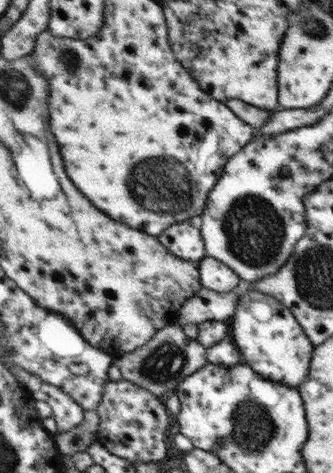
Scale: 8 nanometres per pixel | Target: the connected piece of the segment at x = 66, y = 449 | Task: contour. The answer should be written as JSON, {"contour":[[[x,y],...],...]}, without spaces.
{"contour":[[[84,410],[84,418],[78,426],[68,432],[57,434],[58,448],[63,455],[76,455],[77,452],[86,451],[97,440],[96,434],[100,422],[99,414],[94,410]]]}

